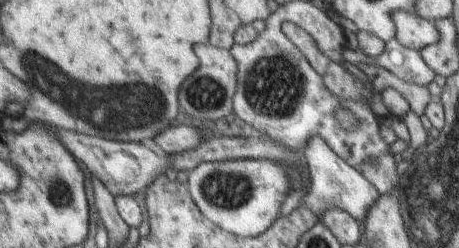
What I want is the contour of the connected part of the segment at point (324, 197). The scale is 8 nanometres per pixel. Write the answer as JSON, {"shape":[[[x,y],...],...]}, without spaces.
{"shape":[[[319,136],[307,141],[302,154],[308,166],[311,187],[309,193],[303,195],[301,204],[319,217],[322,217],[323,211],[327,209],[341,209],[355,221],[365,219],[367,209],[380,197],[375,187],[372,187],[371,183],[368,183],[356,169],[339,159]]]}

